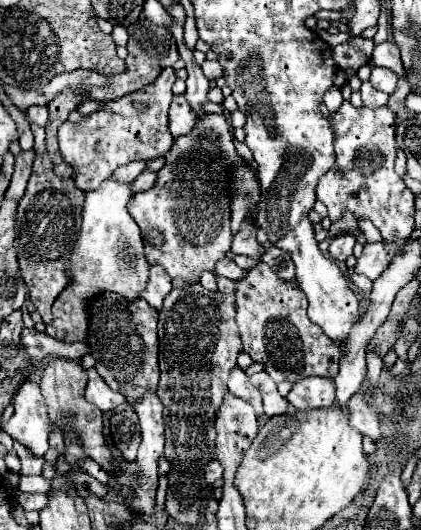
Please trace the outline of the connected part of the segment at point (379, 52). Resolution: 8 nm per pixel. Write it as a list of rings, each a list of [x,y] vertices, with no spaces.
[[[394,41],[378,43],[378,45],[374,47],[372,63],[378,65],[378,67],[388,67],[388,69],[392,69],[396,75],[404,75],[404,67],[402,67],[402,61],[400,61],[398,45],[394,45]]]

